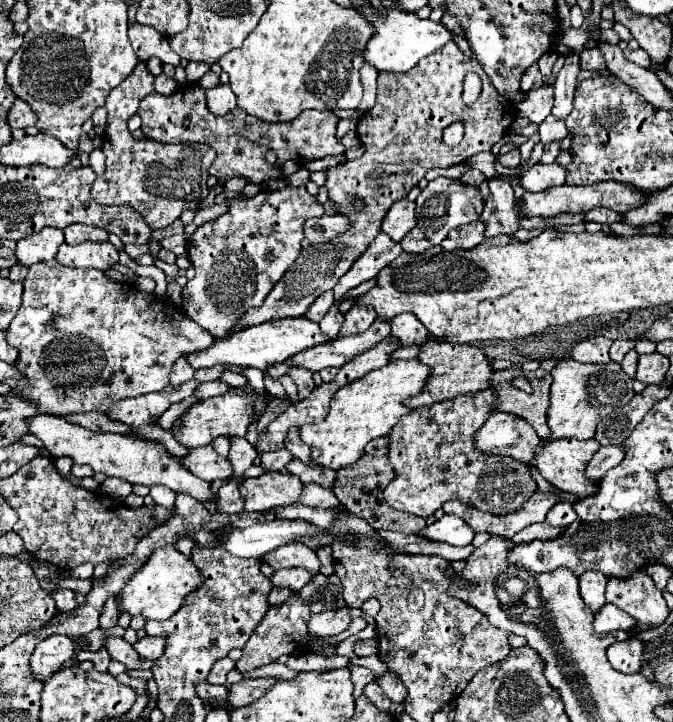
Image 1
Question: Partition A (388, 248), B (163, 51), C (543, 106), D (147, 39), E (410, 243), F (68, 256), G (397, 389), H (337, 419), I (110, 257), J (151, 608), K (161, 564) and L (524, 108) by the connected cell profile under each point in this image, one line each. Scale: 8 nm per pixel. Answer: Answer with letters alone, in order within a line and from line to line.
A
B D
C L
E
F I
G H
J K

